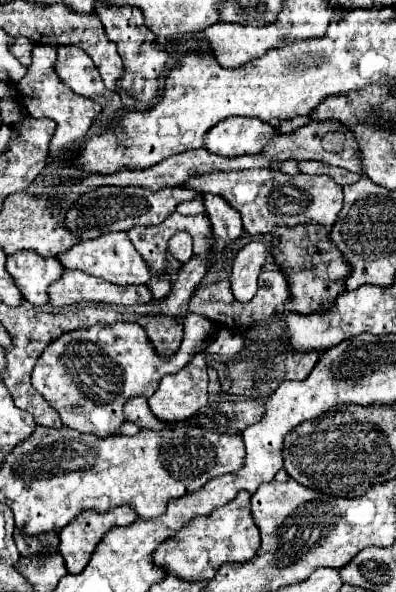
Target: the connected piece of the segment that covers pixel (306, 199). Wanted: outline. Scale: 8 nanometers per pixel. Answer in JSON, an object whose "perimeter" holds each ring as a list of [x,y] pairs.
{"perimeter":[[[249,169],[249,171],[215,171],[215,173],[205,173],[199,175],[195,179],[189,179],[185,183],[185,187],[191,187],[199,193],[215,193],[227,199],[227,203],[237,209],[241,213],[243,219],[243,227],[247,229],[249,235],[261,235],[261,233],[269,233],[271,229],[275,229],[275,225],[283,225],[283,227],[295,227],[295,225],[303,225],[303,223],[319,223],[325,227],[331,227],[341,211],[343,205],[343,193],[341,193],[341,185],[337,185],[329,175],[305,175],[305,173],[297,173],[297,175],[287,175],[275,169]]]}

